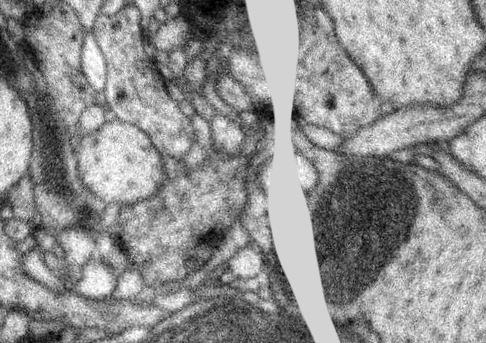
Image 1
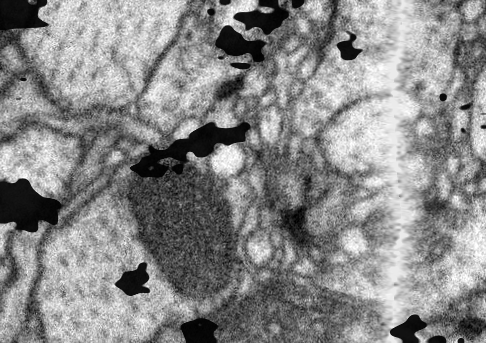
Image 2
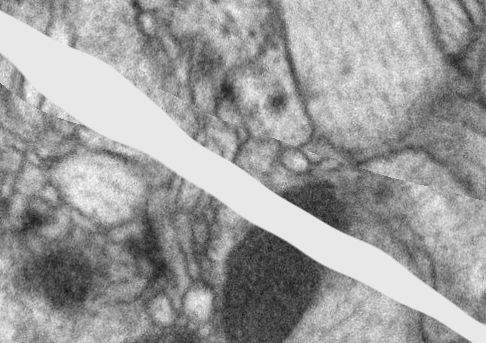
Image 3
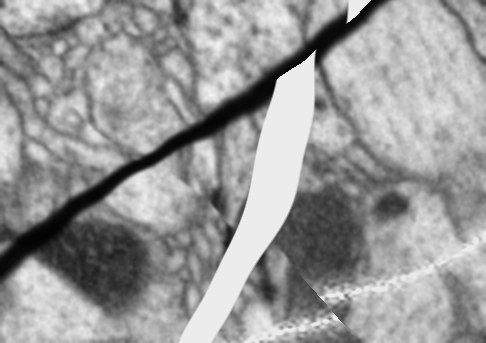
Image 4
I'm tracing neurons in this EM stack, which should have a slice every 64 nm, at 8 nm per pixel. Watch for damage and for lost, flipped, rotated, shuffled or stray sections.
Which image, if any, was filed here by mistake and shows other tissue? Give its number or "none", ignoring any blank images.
none

